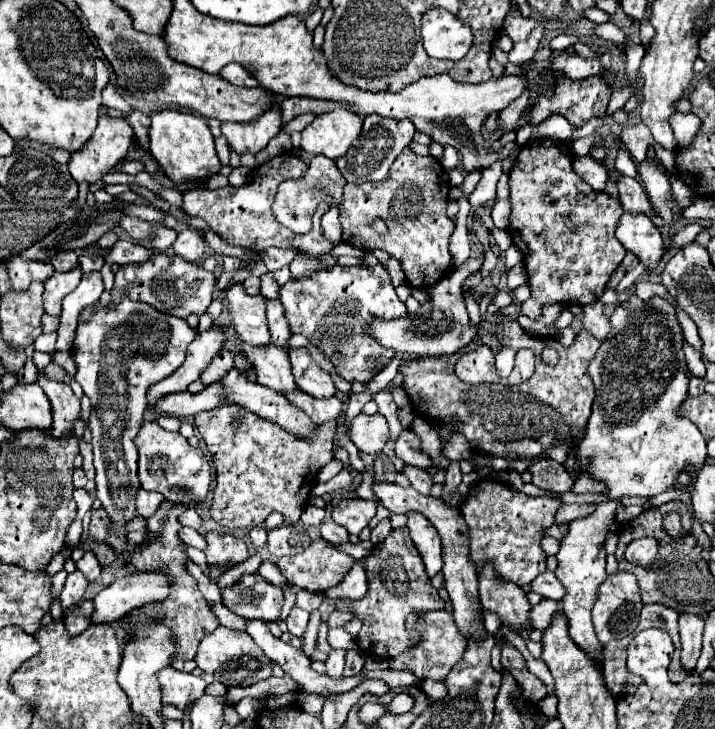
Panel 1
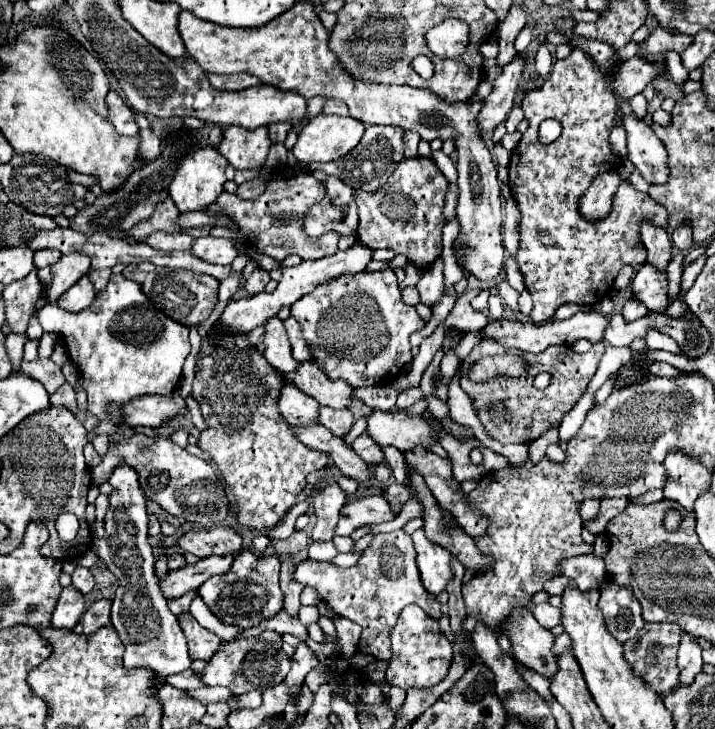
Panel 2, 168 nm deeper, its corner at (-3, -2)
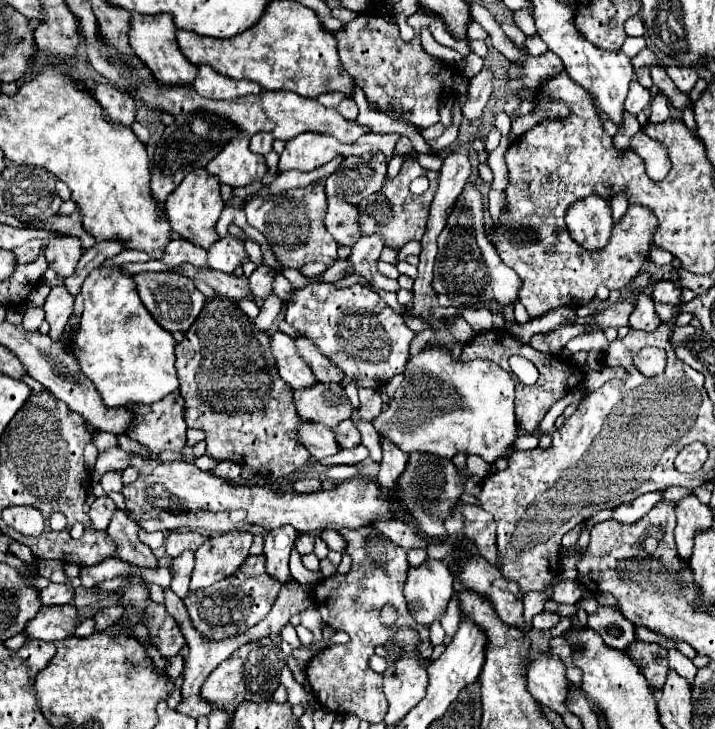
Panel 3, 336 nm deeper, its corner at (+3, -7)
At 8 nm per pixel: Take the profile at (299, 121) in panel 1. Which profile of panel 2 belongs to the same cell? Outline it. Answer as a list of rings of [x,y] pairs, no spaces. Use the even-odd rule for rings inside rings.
[[[326,101],[322,113],[324,113],[324,115],[328,115],[328,113],[334,113],[334,115],[348,115],[348,109],[346,109],[346,105],[344,105],[342,101]]]

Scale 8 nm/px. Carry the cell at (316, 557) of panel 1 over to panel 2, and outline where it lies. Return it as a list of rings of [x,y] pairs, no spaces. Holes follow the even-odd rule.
[[[402,529],[390,533],[386,541],[372,541],[354,567],[344,569],[330,561],[304,559],[296,565],[294,579],[302,585],[314,587],[338,617],[358,623],[362,627],[358,651],[374,657],[388,659],[392,655],[390,633],[406,605],[416,603],[434,619],[440,619],[442,615],[436,595],[428,595],[428,591],[424,591],[424,583],[420,583],[420,573],[416,571],[416,551],[410,535]]]

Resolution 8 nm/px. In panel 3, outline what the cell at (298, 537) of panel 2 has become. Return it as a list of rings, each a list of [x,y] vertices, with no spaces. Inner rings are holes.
[[[302,534],[302,536],[296,540],[296,550],[298,550],[300,554],[310,554],[310,552],[314,550],[314,540],[316,540],[316,536],[312,536],[312,534]]]

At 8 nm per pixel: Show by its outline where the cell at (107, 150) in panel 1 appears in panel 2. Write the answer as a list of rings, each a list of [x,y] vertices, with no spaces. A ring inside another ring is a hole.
[[[110,91],[106,97],[106,105],[108,105],[108,121],[114,125],[114,129],[120,135],[126,135],[126,137],[138,135],[140,129],[134,121],[134,111],[120,99],[118,93]]]

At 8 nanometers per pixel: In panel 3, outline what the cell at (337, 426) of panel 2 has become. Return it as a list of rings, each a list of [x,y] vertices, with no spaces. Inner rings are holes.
[[[344,420],[342,424],[338,424],[336,428],[334,428],[334,434],[336,434],[336,440],[338,440],[338,444],[342,446],[342,448],[356,448],[358,444],[360,444],[360,432],[358,432],[358,428],[354,426],[354,422],[352,420]]]

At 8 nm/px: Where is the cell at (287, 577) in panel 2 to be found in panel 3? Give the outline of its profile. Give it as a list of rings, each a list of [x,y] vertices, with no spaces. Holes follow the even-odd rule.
[[[270,532],[270,534],[266,534],[266,542],[264,542],[266,570],[280,584],[294,582],[294,578],[288,572],[288,556],[294,546],[294,540],[296,540],[296,532]]]

